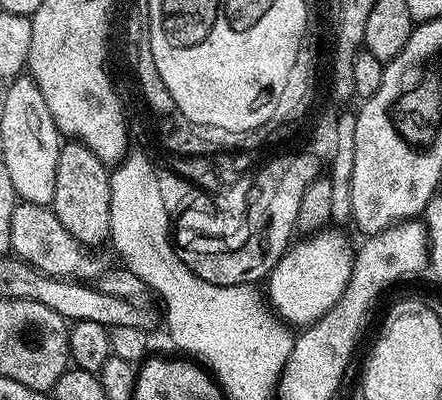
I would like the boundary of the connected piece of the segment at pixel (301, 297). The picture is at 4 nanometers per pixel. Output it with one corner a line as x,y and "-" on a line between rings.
333,226
307,235
299,244
291,243
264,281
264,296
273,315
290,326
316,323
344,294
354,269
355,251
349,238

